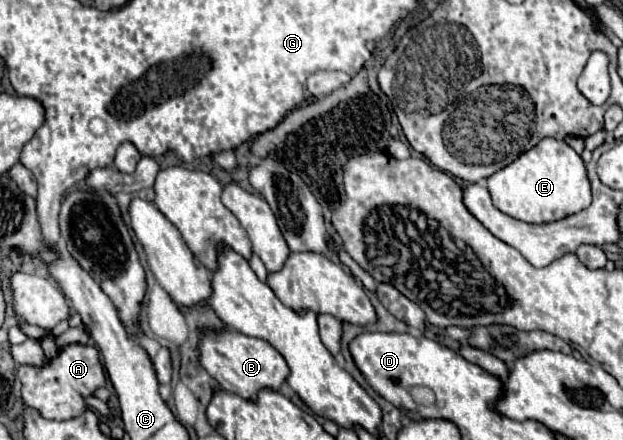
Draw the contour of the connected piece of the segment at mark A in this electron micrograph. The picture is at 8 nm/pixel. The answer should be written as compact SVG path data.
M69 345L63 351L59 351L57 359L49 361L41 369L21 365L17 369L17 377L23 385L21 397L25 405L35 407L47 419L71 419L81 415L87 409L83 397L93 395L97 387L105 385L99 353L95 347L89 347L89 345Z

